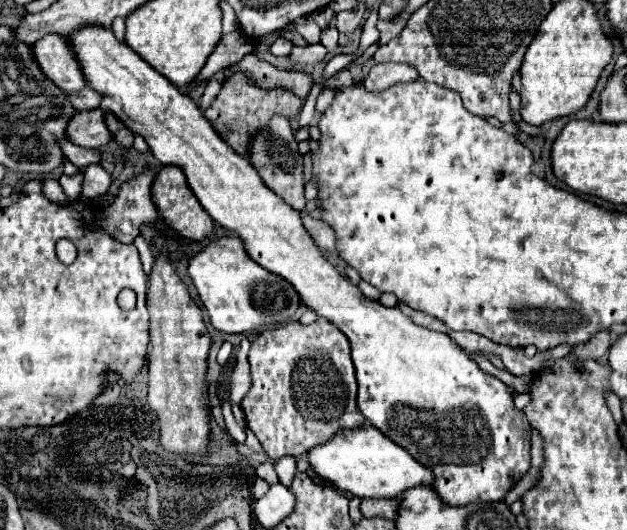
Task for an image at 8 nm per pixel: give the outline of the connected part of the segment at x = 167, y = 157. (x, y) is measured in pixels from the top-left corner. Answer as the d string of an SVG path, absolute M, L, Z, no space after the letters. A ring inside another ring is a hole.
M84 25L72 31L66 41L82 69L86 85L100 93L100 109L116 115L128 129L132 129L132 133L142 135L152 155L162 165L180 167L204 211L220 227L236 233L244 241L246 253L258 265L292 283L306 307L310 307L318 317L334 323L348 337L358 379L360 413L388 439L408 449L418 463L430 467L434 473L432 489L438 493L438 497L448 505L502 501L504 495L528 473L530 461L530 425L524 419L524 413L514 407L508 387L500 379L486 375L476 365L472 355L458 347L446 333L418 327L398 307L384 307L380 301L364 297L356 285L352 285L324 259L322 251L304 229L300 213L272 193L248 159L236 155L236 151L232 151L224 139L220 139L220 135L216 135L204 113L188 95L180 93L126 43L118 41L110 27Z

